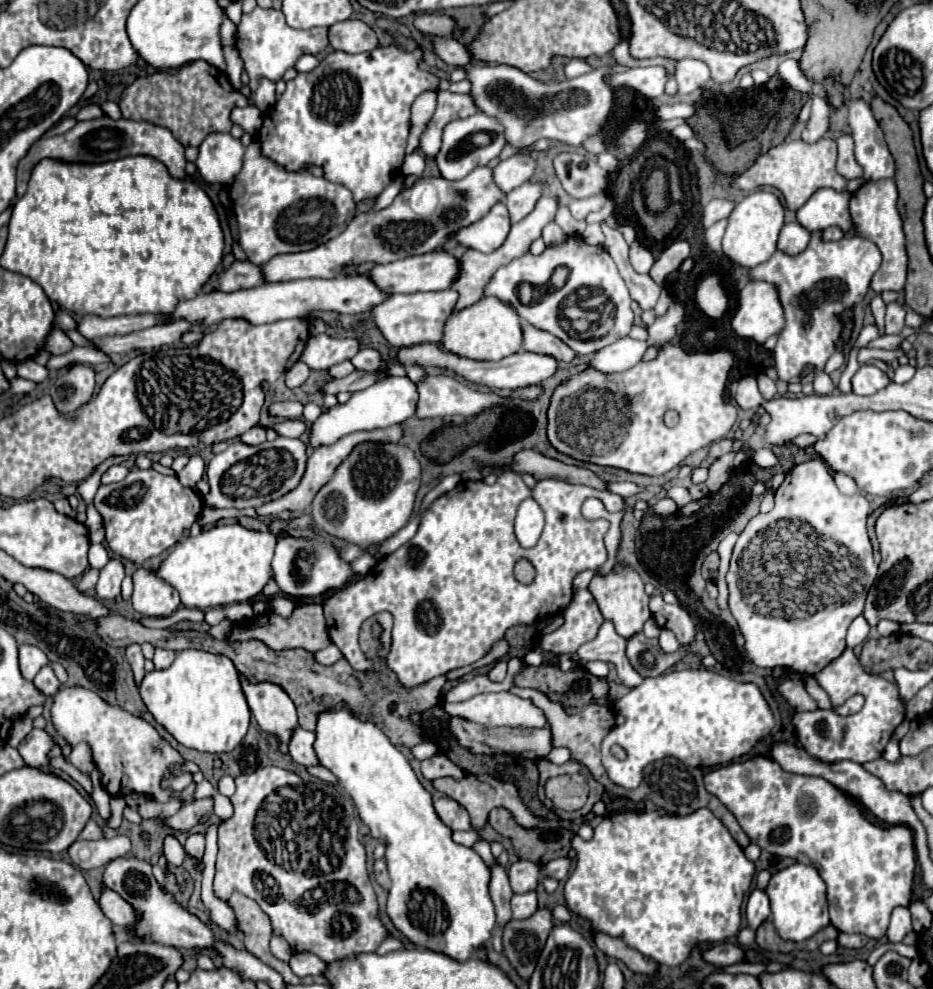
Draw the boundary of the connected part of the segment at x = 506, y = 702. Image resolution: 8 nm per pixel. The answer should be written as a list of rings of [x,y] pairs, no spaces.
[[[482,693],[462,703],[446,703],[446,711],[464,717],[472,723],[492,727],[536,729],[546,725],[546,715],[530,699],[514,697],[512,693]]]

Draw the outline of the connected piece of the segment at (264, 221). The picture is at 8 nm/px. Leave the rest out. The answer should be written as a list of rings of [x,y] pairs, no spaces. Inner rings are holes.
[[[256,139],[246,147],[242,171],[230,187],[230,199],[238,219],[240,247],[252,265],[266,265],[280,253],[310,251],[346,229],[356,215],[352,193],[344,185],[314,177],[306,171],[290,173],[264,157]]]

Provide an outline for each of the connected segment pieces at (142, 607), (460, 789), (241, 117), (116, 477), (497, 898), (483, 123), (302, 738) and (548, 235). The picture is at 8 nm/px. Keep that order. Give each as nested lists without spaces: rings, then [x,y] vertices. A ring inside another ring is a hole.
[[[138,569],[134,575],[132,607],[146,617],[168,617],[180,607],[180,595],[174,587],[166,585],[156,573]]]
[[[466,775],[466,777],[462,777],[462,779],[440,777],[440,779],[434,779],[432,785],[434,785],[436,791],[440,791],[440,793],[452,797],[452,799],[456,799],[460,805],[464,805],[464,807],[468,809],[472,829],[476,829],[476,831],[482,829],[482,827],[488,823],[488,813],[490,813],[494,807],[504,807],[504,809],[508,809],[508,811],[512,813],[512,817],[516,819],[516,823],[522,825],[522,827],[526,827],[526,829],[532,829],[532,827],[536,827],[536,825],[542,821],[542,819],[534,817],[534,815],[526,809],[526,805],[520,801],[518,789],[514,787],[514,783],[496,779],[496,777],[492,777],[492,775]]]
[[[246,105],[242,109],[234,109],[232,111],[232,121],[236,125],[240,125],[242,129],[246,129],[246,133],[250,133],[252,137],[256,137],[258,129],[262,127],[262,121],[264,121],[264,115],[258,107],[254,105]],[[248,129],[254,129],[254,131],[248,131]]]
[[[116,465],[116,467],[110,467],[102,475],[102,483],[116,483],[116,481],[122,481],[126,475],[128,475],[128,467],[126,465]]]
[[[498,863],[492,867],[492,881],[490,881],[490,897],[496,907],[496,921],[500,927],[504,927],[512,919],[512,909],[510,909],[510,899],[512,899],[512,889],[508,875],[504,867]]]
[[[476,113],[472,117],[466,117],[466,119],[458,119],[458,121],[452,121],[450,125],[446,125],[444,129],[444,137],[442,137],[442,149],[440,153],[436,155],[436,163],[438,163],[438,169],[442,173],[444,179],[462,179],[466,177],[470,171],[476,169],[476,165],[486,165],[490,163],[492,159],[496,159],[500,155],[500,151],[504,149],[506,141],[504,141],[504,135],[502,135],[502,125],[494,119],[494,117],[488,117],[484,113]],[[474,133],[488,133],[490,137],[490,143],[484,145],[484,147],[474,147],[472,145],[472,135]]]
[[[302,727],[294,729],[292,741],[290,741],[290,757],[300,765],[318,765],[312,731],[304,731]]]
[[[550,223],[550,225],[546,225],[544,227],[544,231],[542,231],[542,239],[544,239],[544,243],[550,247],[550,245],[560,245],[562,241],[566,241],[566,233],[556,225],[556,223]]]

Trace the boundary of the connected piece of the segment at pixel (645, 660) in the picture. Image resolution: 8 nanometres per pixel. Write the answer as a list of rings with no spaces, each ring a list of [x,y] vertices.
[[[636,633],[628,641],[626,655],[628,655],[630,665],[642,677],[658,677],[666,669],[670,669],[674,663],[678,663],[680,659],[684,659],[688,655],[688,647],[684,645],[680,651],[668,655],[668,653],[664,653],[660,649],[660,645],[658,645],[656,639],[648,639],[644,633]]]

